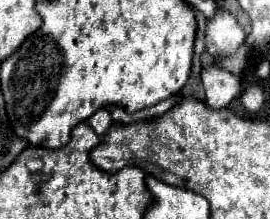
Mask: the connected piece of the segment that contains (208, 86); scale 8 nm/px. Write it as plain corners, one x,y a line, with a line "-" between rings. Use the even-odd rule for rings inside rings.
216,65
206,67
202,71
202,83
204,83
204,89
206,89
206,103
212,109
226,107
242,91
240,79
234,77
232,73
216,67

